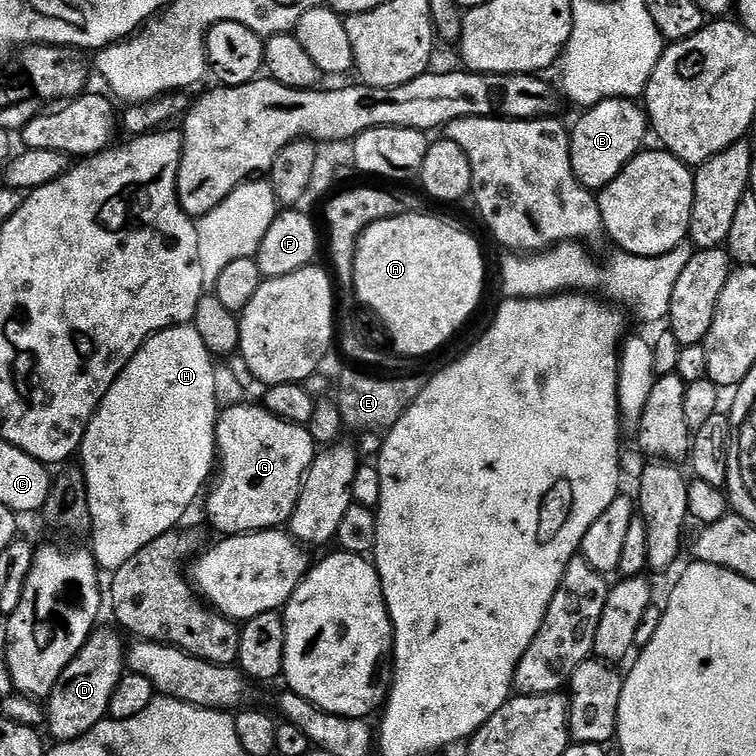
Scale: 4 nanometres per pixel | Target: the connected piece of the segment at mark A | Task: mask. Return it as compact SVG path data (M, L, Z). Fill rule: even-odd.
M401 214L394 218L386 218L374 222L360 236L360 241L356 247L356 257L352 267L352 288L356 296L372 311L371 315L379 320L388 331L388 339L392 341L392 347L396 349L401 357L404 356L428 356L431 352L436 352L472 315L476 312L476 307L480 304L480 299L484 296L484 256L480 253L480 244L468 232L463 232L460 228L455 228L452 224L447 224L444 220L439 220L436 216L407 216Z

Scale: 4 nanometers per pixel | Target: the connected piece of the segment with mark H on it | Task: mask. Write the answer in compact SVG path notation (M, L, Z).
M178 324L175 328L167 328L161 332L155 332L153 336L143 344L142 347L130 358L130 362L120 371L120 376L110 386L110 390L102 398L98 410L92 415L92 421L88 423L88 429L84 435L84 440L80 444L78 453L79 463L82 465L86 474L86 486L88 487L88 497L90 498L90 518L92 526L90 537L90 551L92 557L96 559L97 565L101 569L115 570L121 568L130 558L142 550L150 542L154 542L160 536L173 531L176 524L188 512L188 507L195 502L205 491L204 483L208 480L208 475L213 475L214 465L218 460L218 449L216 447L216 422L218 419L218 407L216 408L216 368L214 357L211 352L206 350L206 342L198 334L195 326Z

